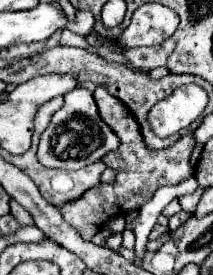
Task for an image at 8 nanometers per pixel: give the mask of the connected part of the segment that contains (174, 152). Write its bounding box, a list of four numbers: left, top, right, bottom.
[58,85,196,241]

